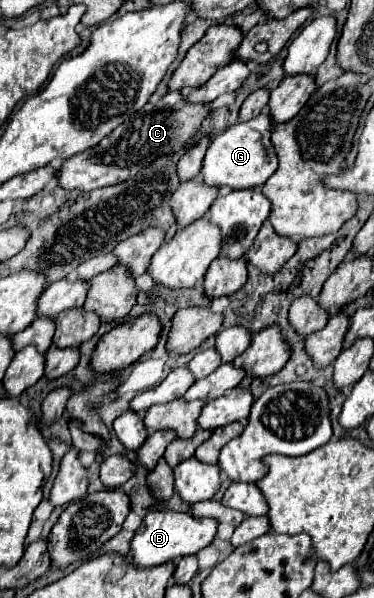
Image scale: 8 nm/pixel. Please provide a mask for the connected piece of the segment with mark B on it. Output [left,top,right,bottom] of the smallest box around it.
[133,510,217,566]

